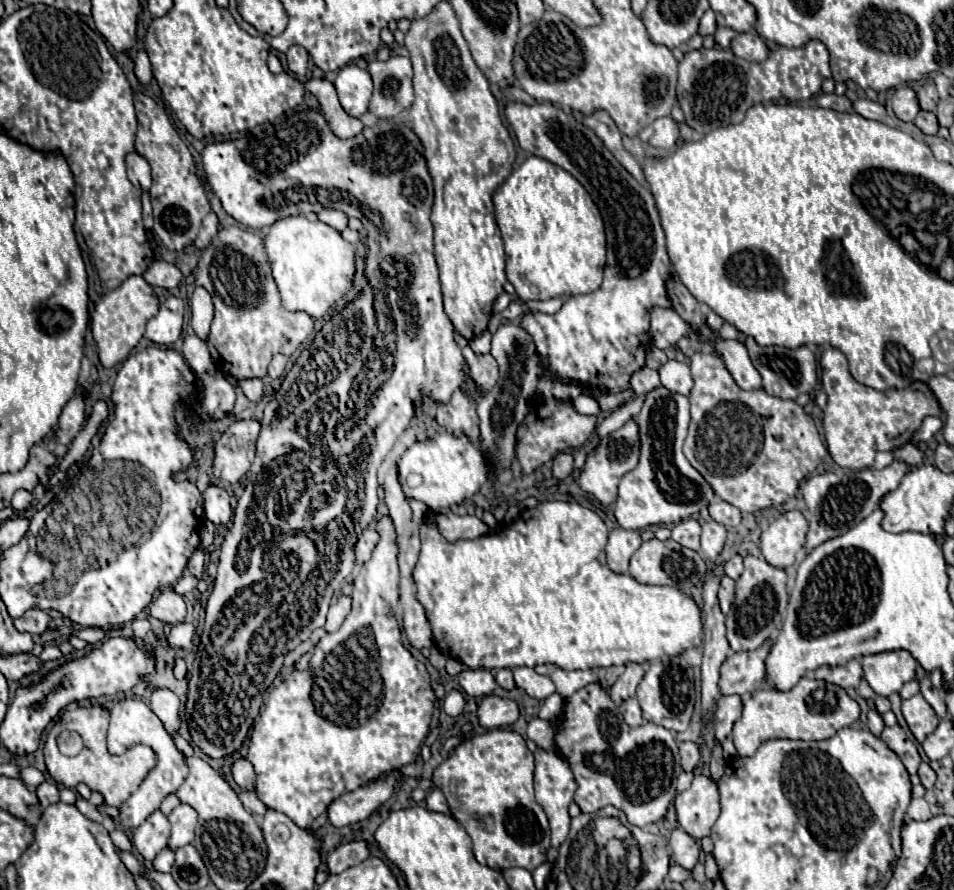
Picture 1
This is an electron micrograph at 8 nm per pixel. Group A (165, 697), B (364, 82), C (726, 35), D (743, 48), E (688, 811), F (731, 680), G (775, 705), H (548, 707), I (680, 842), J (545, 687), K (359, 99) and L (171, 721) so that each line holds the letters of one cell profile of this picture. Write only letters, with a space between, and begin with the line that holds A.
A L
B K
C
D
E
F
G
H
I
J

